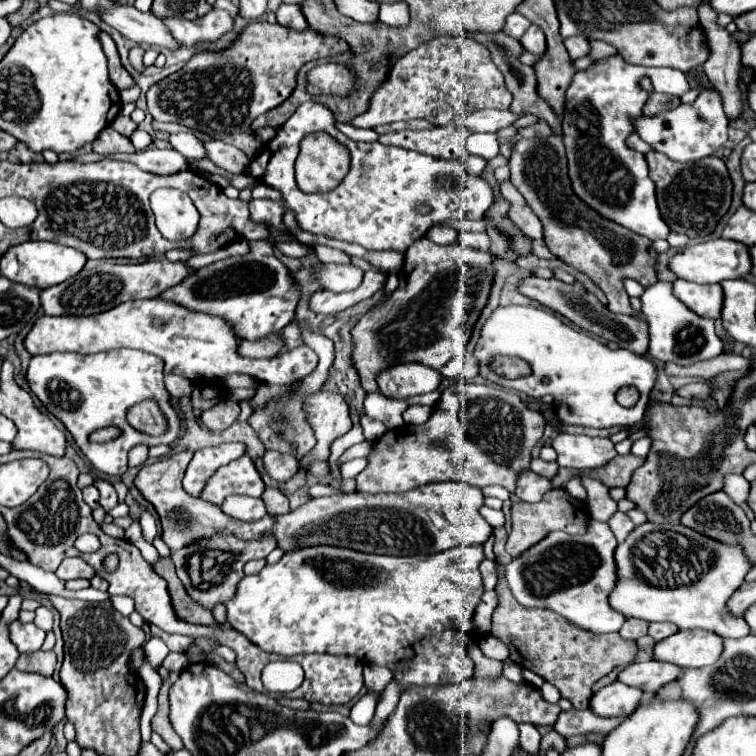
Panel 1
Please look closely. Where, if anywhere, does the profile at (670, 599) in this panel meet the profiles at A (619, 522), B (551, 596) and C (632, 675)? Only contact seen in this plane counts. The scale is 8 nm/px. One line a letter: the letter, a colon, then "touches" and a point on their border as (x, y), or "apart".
A: touches (627, 536)
B: touches (615, 585)
C: apart

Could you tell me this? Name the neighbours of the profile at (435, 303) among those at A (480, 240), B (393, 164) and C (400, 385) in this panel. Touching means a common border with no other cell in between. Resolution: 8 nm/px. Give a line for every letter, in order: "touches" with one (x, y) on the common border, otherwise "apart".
A: touches (471, 247)
B: touches (413, 242)
C: touches (400, 363)

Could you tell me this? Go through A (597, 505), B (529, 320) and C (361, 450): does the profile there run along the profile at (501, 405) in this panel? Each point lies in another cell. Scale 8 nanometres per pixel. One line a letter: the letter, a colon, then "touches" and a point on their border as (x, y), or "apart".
A: apart
B: touches (512, 390)
C: touches (369, 450)

